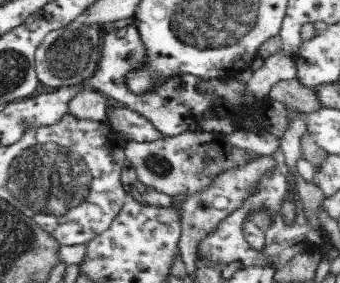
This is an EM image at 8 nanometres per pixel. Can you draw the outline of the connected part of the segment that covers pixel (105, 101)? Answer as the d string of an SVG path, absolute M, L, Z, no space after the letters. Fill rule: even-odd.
M82 88L70 99L69 113L80 119L103 121L111 102L108 96L94 88Z

